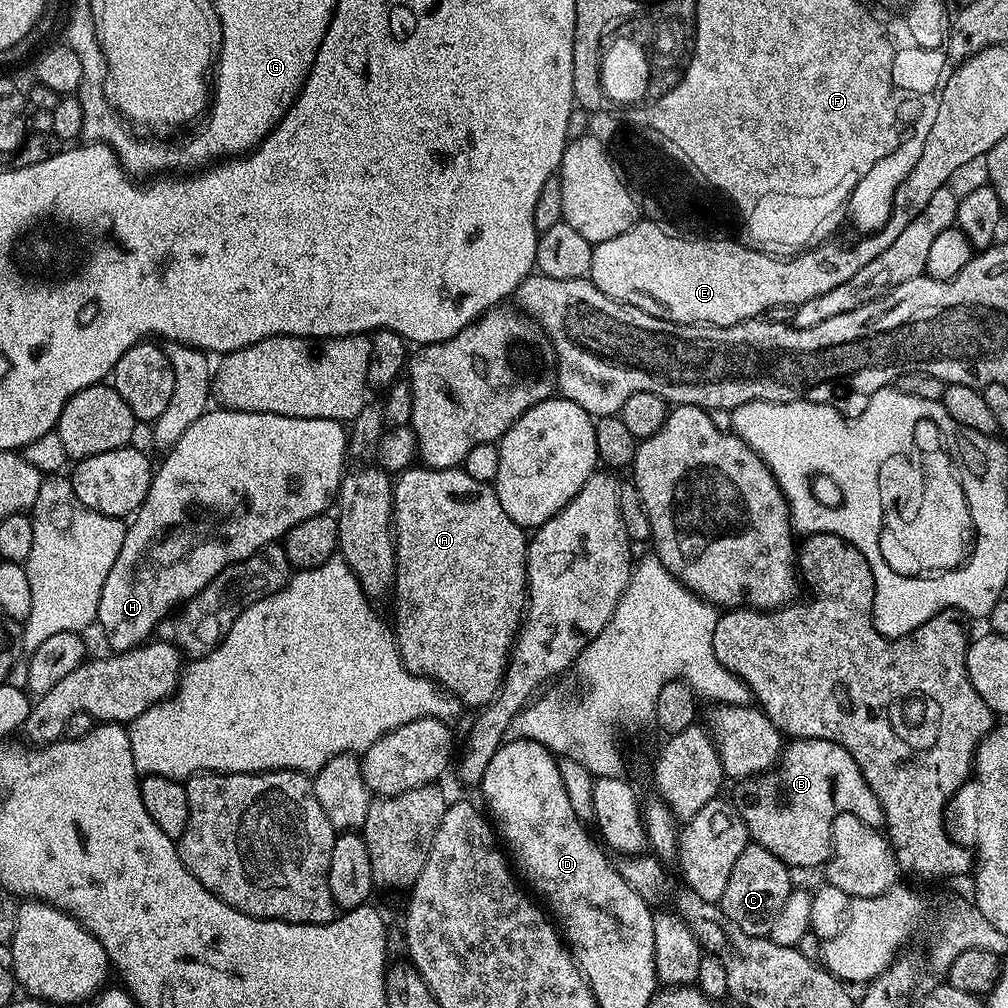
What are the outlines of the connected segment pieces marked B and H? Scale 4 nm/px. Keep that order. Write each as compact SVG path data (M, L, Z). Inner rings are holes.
M796 738L789 744L792 745L781 751L775 767L735 785L734 803L746 822L749 837L770 850L770 854L777 856L789 869L816 868L819 864L821 867L827 865L832 854L832 823L838 814L854 814L854 818L862 818L871 828L880 828L884 824L884 811L858 762L854 762L842 746L823 738Z
M223 406L215 410L209 410L201 414L198 422L178 438L164 460L153 471L150 490L142 502L142 506L134 513L134 519L127 525L122 542L122 550L118 550L118 558L114 566L110 566L110 574L106 574L106 586L102 586L102 598L98 598L98 628L104 631L108 644L113 653L129 652L139 644L145 643L159 629L160 623L167 616L172 615L180 605L186 603L198 590L202 590L215 578L226 566L234 562L242 562L250 558L259 548L265 548L267 544L277 543L298 522L306 522L306 518L325 515L329 511L328 503L333 503L334 497L340 491L340 482L346 473L344 459L350 456L349 433L345 425L339 420L327 420L326 418L294 418L283 416L277 412L233 412L232 409Z

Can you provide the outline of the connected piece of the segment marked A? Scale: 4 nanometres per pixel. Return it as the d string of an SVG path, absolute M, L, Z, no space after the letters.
M413 466L405 468L395 477L392 489L392 523L394 525L396 550L396 575L392 583L390 598L392 608L396 611L394 635L396 648L405 666L415 676L426 676L436 681L445 692L460 699L460 703L469 709L480 710L484 705L491 703L503 684L504 672L507 670L509 656L524 619L526 607L526 593L528 591L528 542L529 537L525 529L520 528L502 510L502 502L498 502L498 494L492 484L483 484L470 478L463 467L458 468L425 468Z

